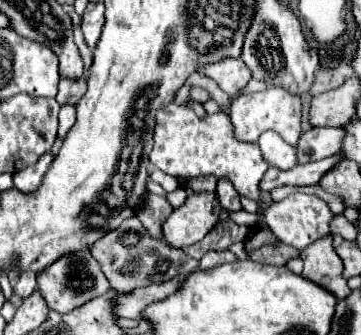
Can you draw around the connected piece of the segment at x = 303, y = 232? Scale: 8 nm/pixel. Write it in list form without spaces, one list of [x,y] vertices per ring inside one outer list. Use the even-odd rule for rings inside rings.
[[[299,192],[293,196],[287,196],[285,200],[281,200],[277,204],[269,204],[265,208],[265,222],[273,230],[273,234],[281,242],[291,244],[299,250],[313,244],[317,238],[329,236],[331,234],[331,230],[329,230],[331,220],[333,220],[333,212],[329,210],[325,200],[321,200],[317,196],[309,196],[309,194],[299,194]]]

